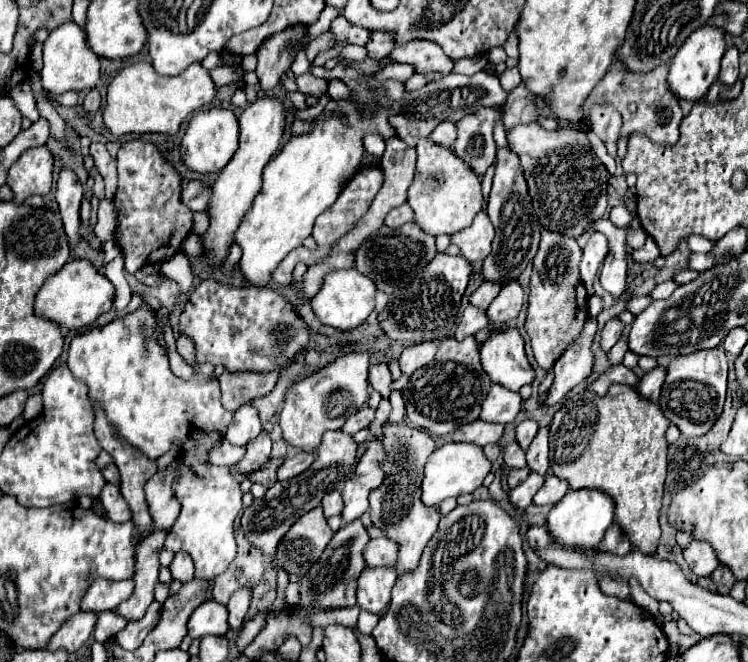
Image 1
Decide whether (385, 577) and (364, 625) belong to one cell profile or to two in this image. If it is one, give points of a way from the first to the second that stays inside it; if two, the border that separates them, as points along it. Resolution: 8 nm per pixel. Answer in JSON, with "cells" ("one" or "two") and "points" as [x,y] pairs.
{"cells":"two","points":[[360,610],[365,610],[369,613],[381,615]]}

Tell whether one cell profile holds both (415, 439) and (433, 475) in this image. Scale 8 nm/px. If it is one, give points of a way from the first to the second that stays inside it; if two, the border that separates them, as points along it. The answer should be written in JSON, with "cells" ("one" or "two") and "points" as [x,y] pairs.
{"cells":"two","points":[[437,447],[425,463],[420,492],[421,501],[425,505],[438,506]]}

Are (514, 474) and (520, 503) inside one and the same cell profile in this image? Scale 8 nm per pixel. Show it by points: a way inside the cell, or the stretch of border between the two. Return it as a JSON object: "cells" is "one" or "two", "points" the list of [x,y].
{"cells":"two","points":[[509,489],[514,489],[515,487],[517,487],[517,485],[520,485],[525,479],[527,479],[527,477],[529,477],[529,475],[532,472]]}

